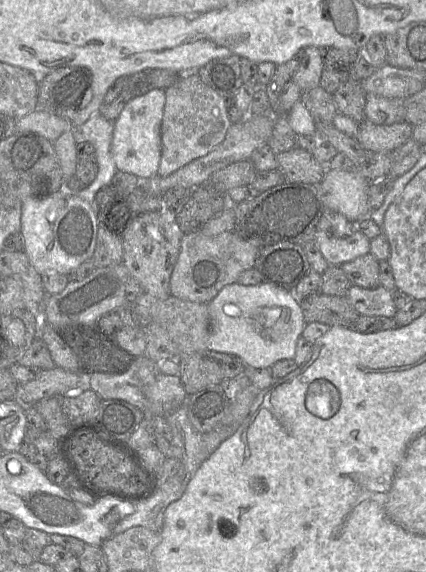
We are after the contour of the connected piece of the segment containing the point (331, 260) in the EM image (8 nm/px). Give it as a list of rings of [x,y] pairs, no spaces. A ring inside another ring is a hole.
[[[356,225],[355,230],[349,236],[342,238],[332,237],[326,233],[318,232],[317,230],[314,241],[328,262],[329,266],[341,266],[344,263],[350,262],[358,257],[370,253],[370,240],[362,232],[356,230]]]

